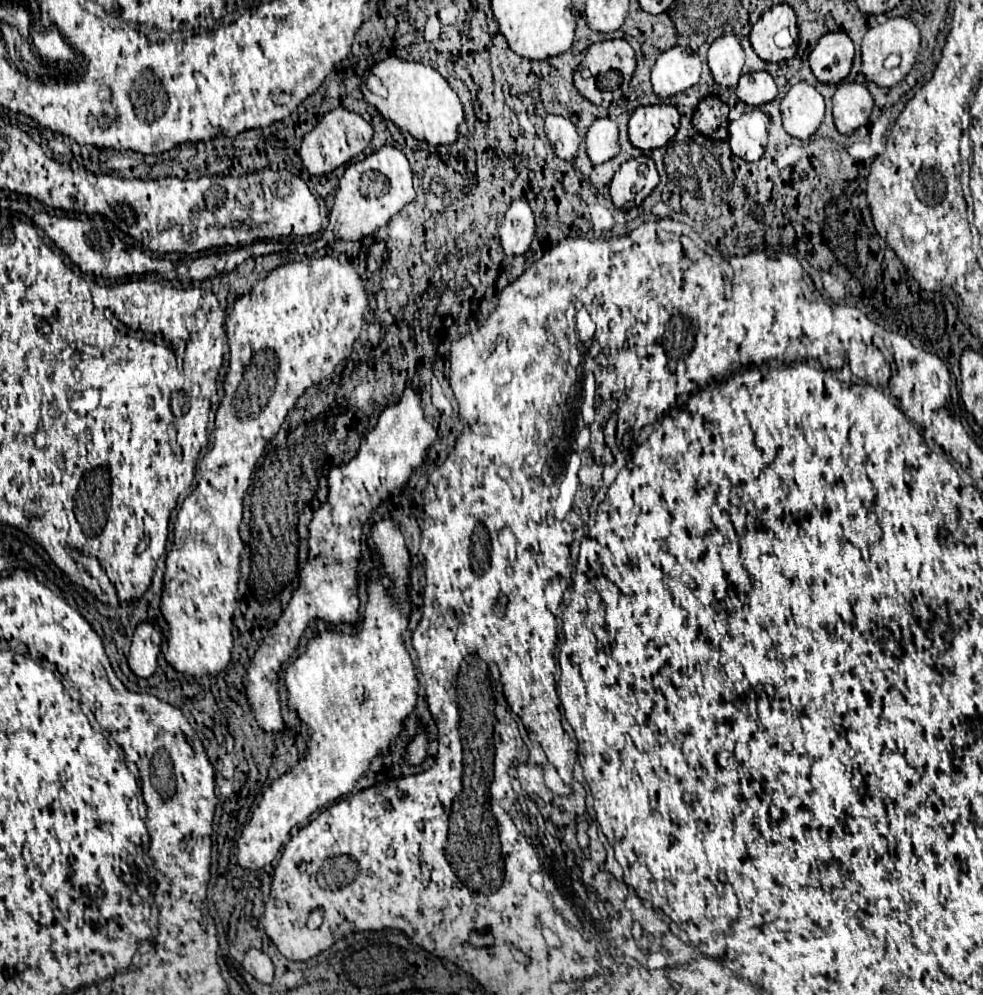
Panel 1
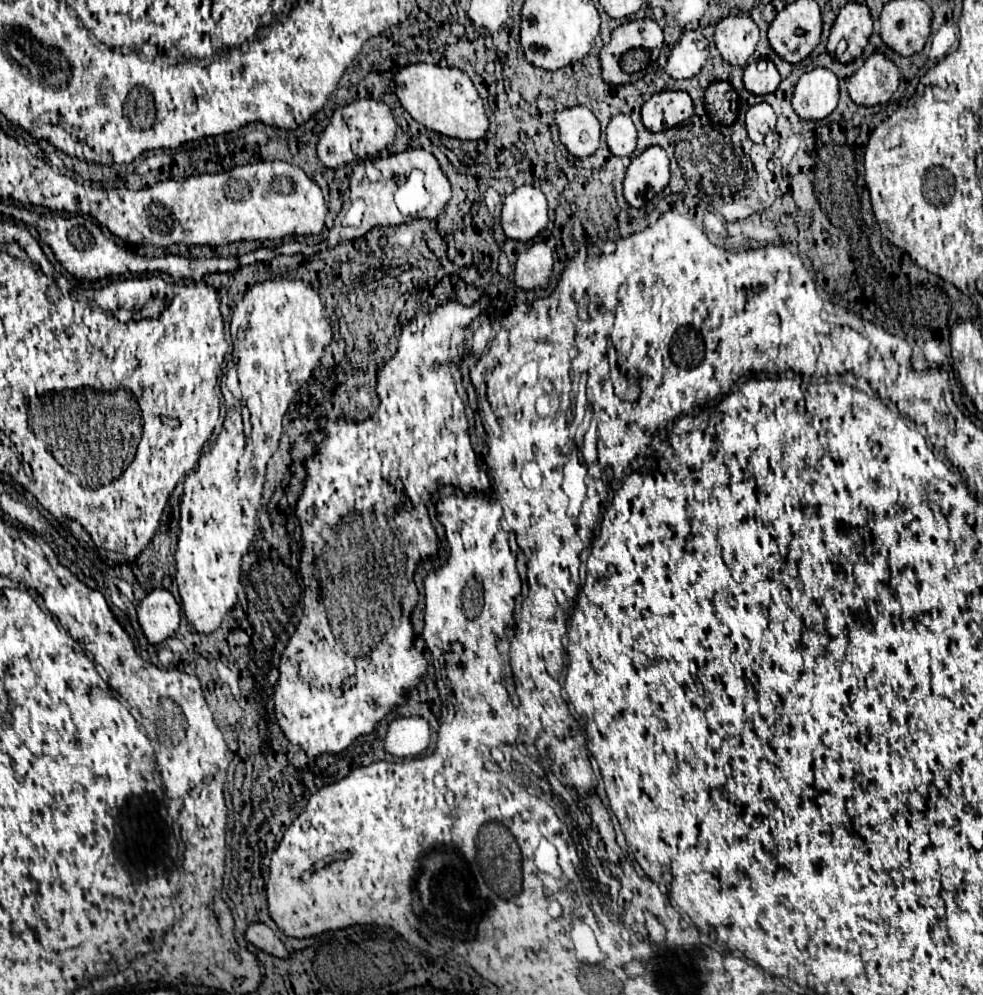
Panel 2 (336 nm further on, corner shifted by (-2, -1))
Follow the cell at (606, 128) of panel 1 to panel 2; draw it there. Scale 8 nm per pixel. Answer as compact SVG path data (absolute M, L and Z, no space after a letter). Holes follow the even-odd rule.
M617 114L607 126L607 146L615 156L631 156L637 146L637 128L629 116Z

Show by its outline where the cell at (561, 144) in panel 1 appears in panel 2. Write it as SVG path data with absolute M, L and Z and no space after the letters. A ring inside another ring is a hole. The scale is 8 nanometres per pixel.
M573 106L555 114L561 142L577 158L587 158L599 148L601 128L595 114L585 106Z

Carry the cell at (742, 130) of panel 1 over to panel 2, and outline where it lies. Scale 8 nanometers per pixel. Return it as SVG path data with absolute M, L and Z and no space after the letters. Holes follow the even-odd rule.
M761 102L747 110L747 132L753 142L761 144L765 134L773 130L775 130L775 112L769 104Z

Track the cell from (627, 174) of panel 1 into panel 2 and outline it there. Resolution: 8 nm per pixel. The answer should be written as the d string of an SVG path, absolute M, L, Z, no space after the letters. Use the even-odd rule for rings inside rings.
M651 146L631 160L623 180L623 194L633 208L643 208L647 196L665 190L667 184L669 156L661 146Z

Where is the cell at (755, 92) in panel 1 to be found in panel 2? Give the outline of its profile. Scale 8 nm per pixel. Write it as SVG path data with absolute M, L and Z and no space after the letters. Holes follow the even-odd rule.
M755 60L745 66L743 84L751 94L763 96L779 88L779 72L771 60Z

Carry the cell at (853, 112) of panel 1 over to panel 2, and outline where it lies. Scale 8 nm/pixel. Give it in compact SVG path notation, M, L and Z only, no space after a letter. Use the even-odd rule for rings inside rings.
M873 52L851 76L847 88L851 100L861 106L883 104L899 88L899 70L885 54Z

